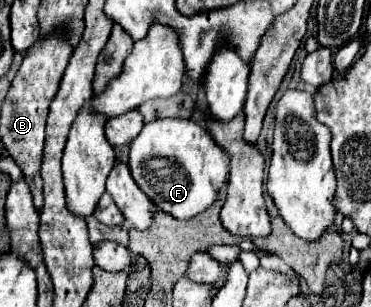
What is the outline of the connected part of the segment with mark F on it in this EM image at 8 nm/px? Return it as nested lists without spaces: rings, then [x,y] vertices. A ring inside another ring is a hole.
[[[158,119],[144,125],[142,133],[130,143],[130,171],[138,187],[154,205],[178,219],[190,219],[206,211],[228,179],[230,153],[192,119]]]

